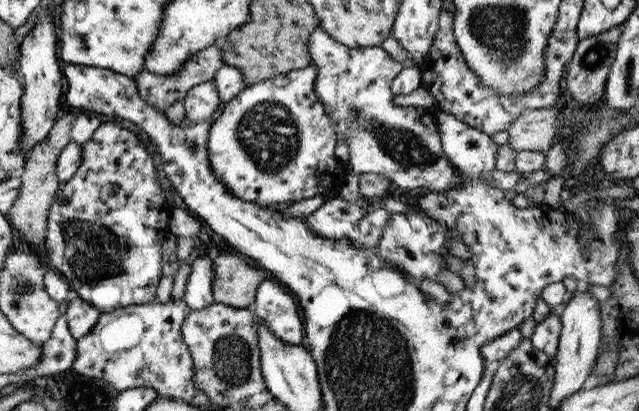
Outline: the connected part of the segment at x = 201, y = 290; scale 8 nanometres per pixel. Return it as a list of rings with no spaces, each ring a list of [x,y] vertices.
[[[198,258],[191,262],[193,270],[189,275],[183,300],[191,310],[201,310],[209,307],[214,302],[213,274],[215,265],[211,258]]]

